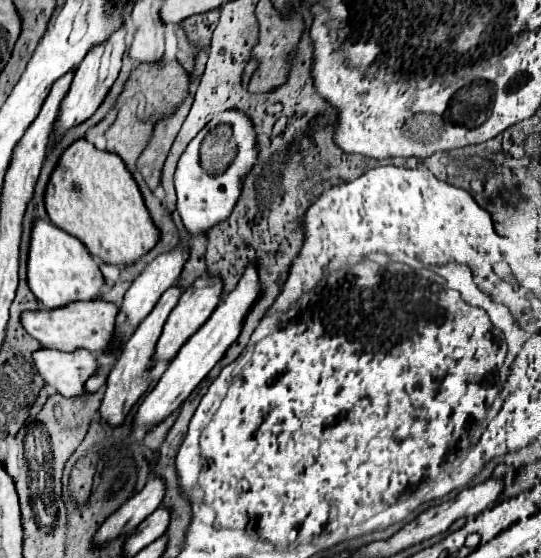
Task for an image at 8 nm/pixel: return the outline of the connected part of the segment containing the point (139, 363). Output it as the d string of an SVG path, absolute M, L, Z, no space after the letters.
M178 284L170 286L158 300L158 304L154 306L154 310L140 322L140 326L136 328L136 332L130 336L130 340L124 344L120 356L118 356L118 364L114 366L114 370L110 372L108 376L108 388L106 388L106 394L104 394L104 400L102 400L102 406L100 406L100 416L106 424L110 426L118 426L124 422L126 414L130 412L130 408L138 402L138 398L146 392L148 388L148 374L150 374L150 356L154 352L154 346L160 338L160 332L162 332L162 326L168 318L168 314L176 308L180 296L182 296L182 288Z

